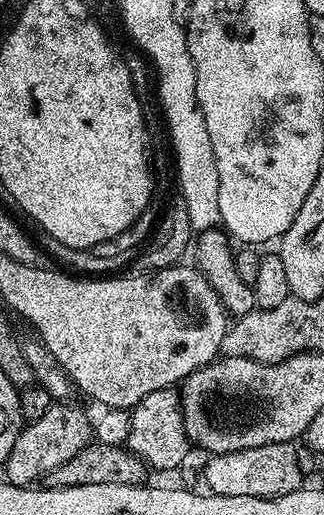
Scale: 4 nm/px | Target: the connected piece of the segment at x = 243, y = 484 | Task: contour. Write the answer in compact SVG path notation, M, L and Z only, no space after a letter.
M266 443L266 447L250 447L242 451L230 451L229 453L209 456L208 462L204 465L204 481L208 484L207 492L218 497L246 495L262 499L290 495L302 485L302 481L300 481L300 457L296 454L296 447L292 443Z

